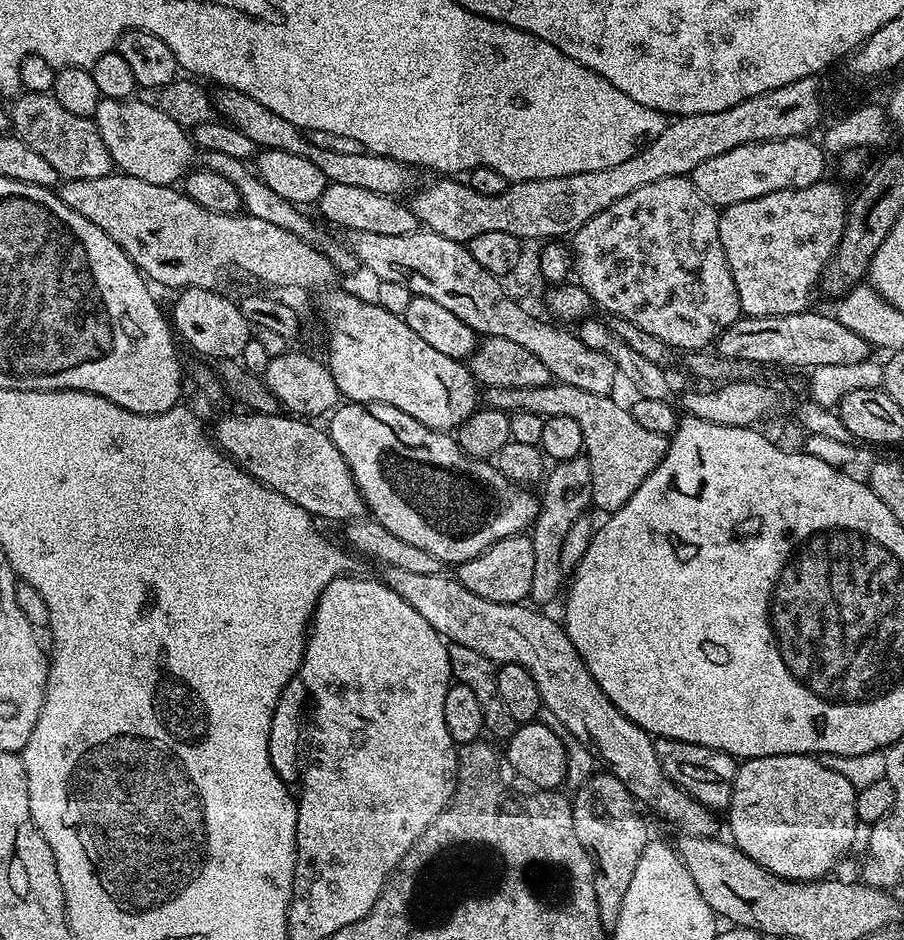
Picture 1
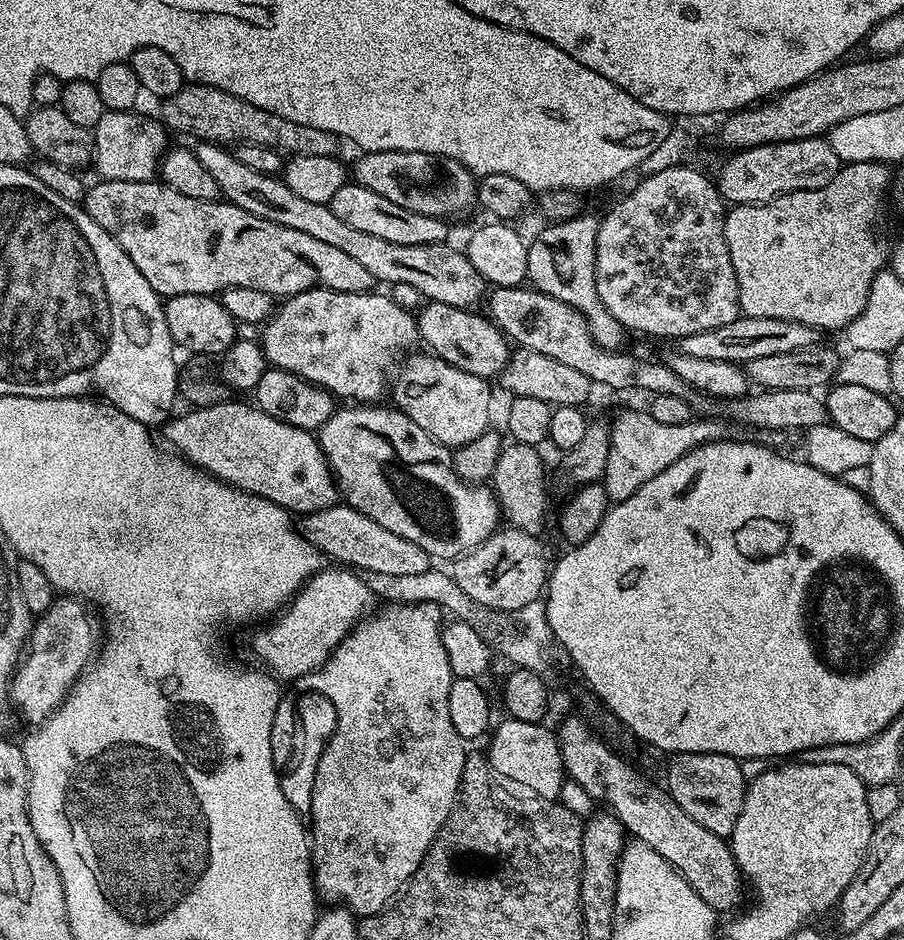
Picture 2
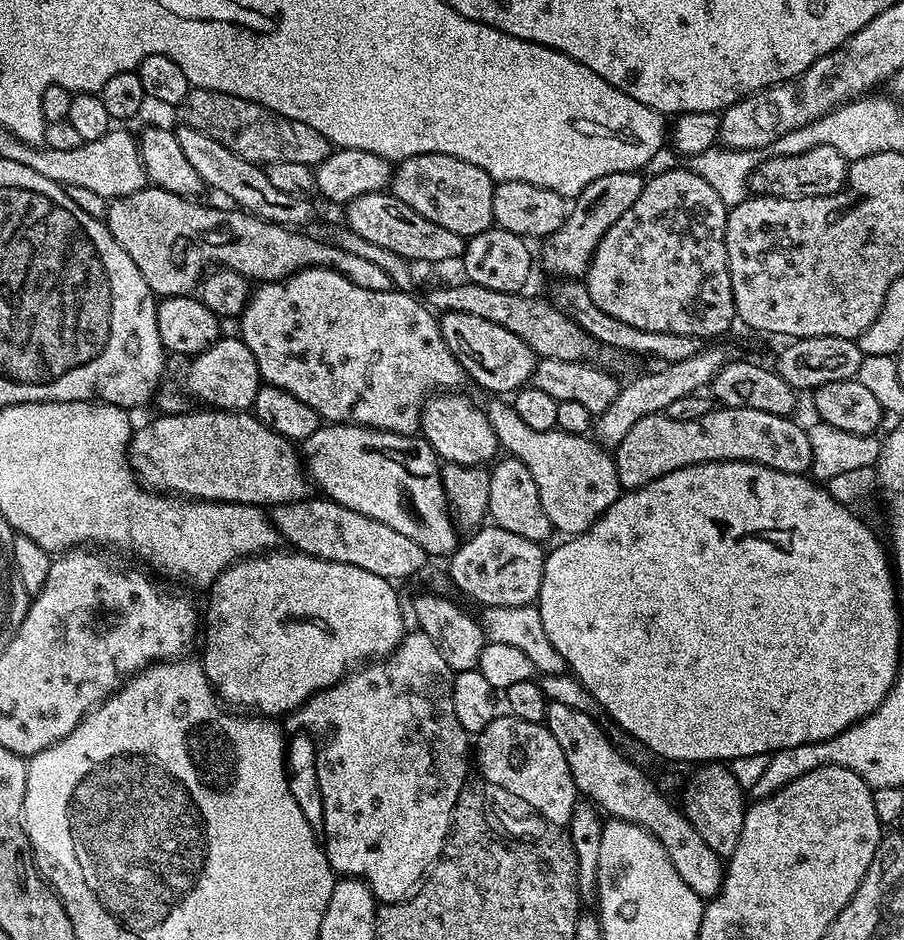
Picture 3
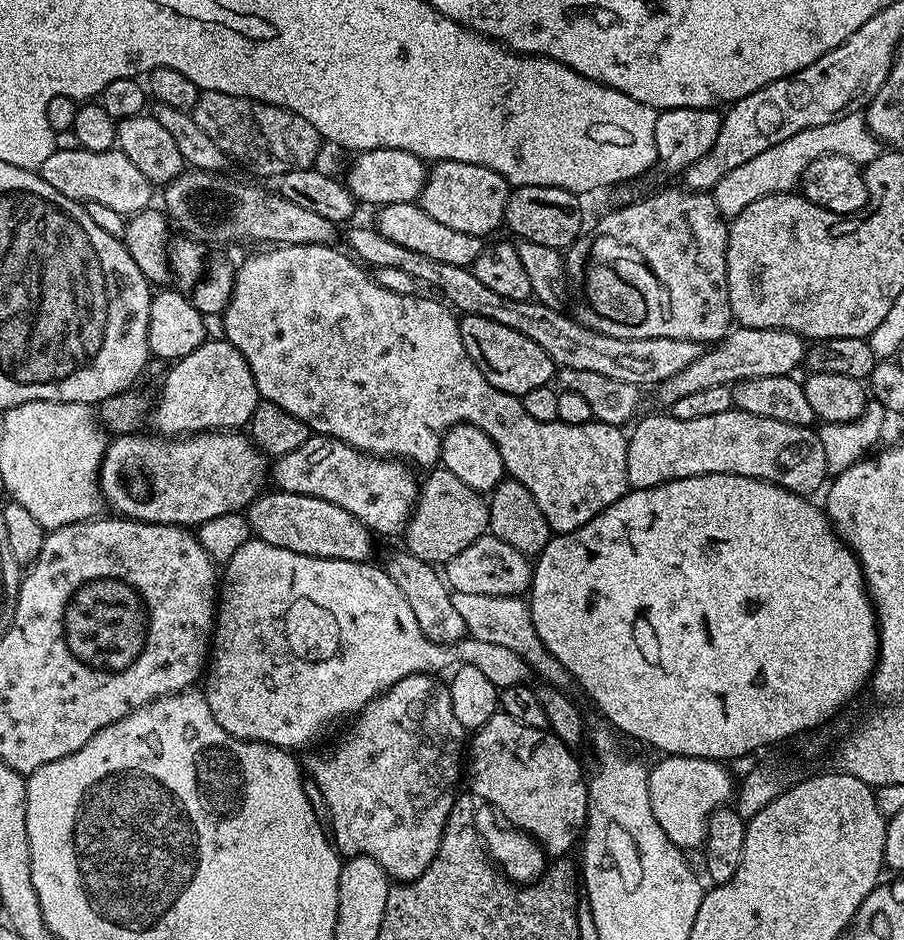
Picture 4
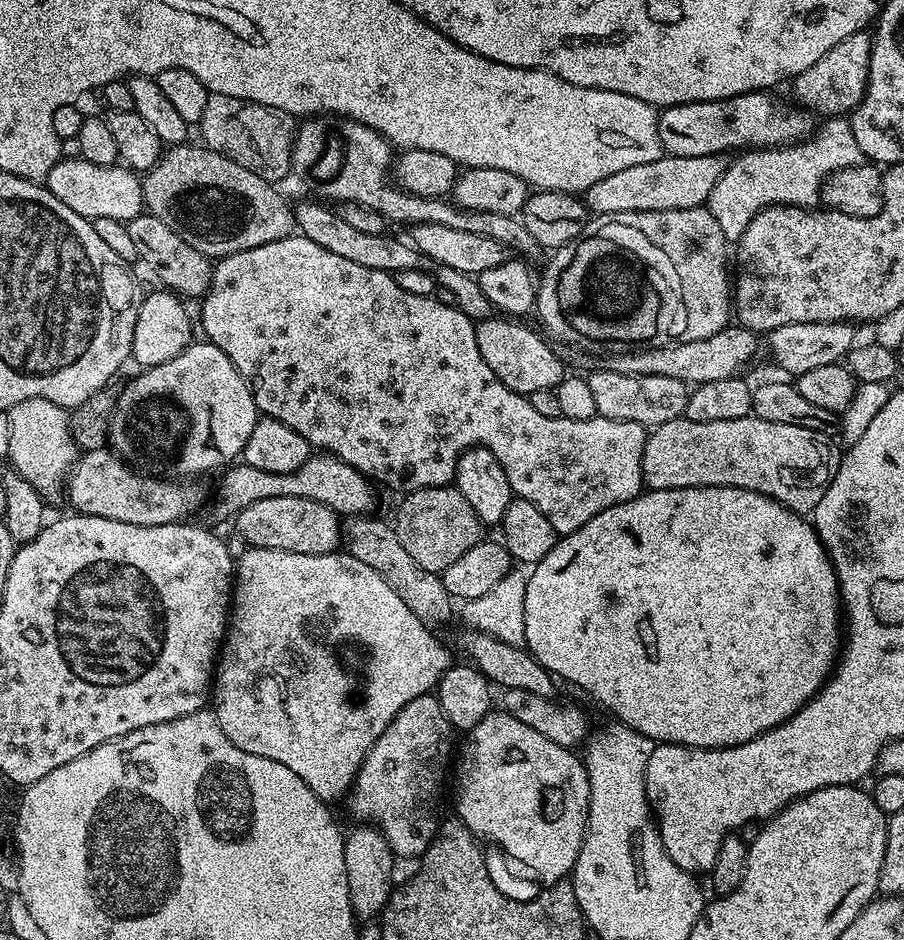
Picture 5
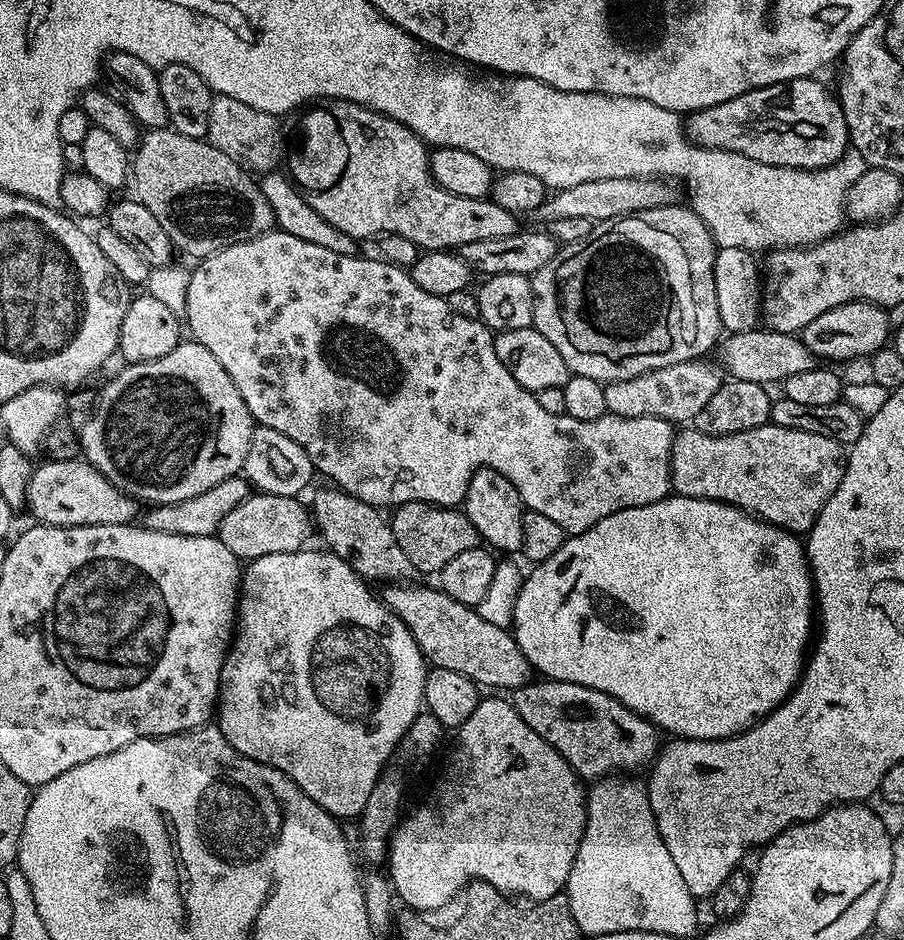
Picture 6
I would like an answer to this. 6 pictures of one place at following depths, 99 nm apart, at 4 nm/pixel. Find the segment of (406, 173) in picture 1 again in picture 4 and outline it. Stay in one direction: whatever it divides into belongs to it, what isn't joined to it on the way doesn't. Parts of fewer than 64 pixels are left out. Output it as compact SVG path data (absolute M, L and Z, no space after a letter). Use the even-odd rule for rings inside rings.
M438 160L428 168L428 177L418 203L426 214L430 214L430 218L450 226L450 230L462 230L462 234L488 238L496 227L499 229L504 223L509 191L508 179L486 166Z

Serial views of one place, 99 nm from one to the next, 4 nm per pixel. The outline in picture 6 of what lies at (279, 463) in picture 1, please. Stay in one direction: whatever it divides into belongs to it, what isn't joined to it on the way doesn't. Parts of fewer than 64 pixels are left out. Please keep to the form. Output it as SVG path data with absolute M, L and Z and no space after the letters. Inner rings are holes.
M83 458L75 460L48 460L44 465L33 467L28 483L27 511L32 511L32 520L50 526L118 526L130 524L137 519L138 501L118 490L92 464Z

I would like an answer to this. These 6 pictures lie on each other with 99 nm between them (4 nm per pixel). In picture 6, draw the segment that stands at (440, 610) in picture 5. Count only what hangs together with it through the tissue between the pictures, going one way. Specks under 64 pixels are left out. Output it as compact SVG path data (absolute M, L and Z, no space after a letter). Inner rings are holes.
M328 486L325 492L320 492L310 503L310 511L314 521L315 531L325 540L327 551L342 558L359 576L369 582L384 580L383 582L408 582L417 575L415 566L406 558L402 546L398 546L398 538L394 538L394 530L389 517L373 504L362 502L353 496L347 496L335 486Z

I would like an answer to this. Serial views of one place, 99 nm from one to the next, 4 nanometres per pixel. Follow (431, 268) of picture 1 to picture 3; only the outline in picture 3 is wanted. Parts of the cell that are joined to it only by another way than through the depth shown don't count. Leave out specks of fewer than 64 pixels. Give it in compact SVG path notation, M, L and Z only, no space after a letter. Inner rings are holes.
M180 124L175 129L175 133L178 146L182 146L182 154L194 165L194 171L200 175L205 186L211 191L213 188L214 191L229 196L233 200L231 203L237 209L251 212L253 216L259 216L261 220L269 220L285 226L304 226L304 223L311 218L313 201L277 190L271 184L270 178L266 178L261 165L246 162L246 158L238 158L233 152L226 150L222 142L214 142L214 138L185 124Z

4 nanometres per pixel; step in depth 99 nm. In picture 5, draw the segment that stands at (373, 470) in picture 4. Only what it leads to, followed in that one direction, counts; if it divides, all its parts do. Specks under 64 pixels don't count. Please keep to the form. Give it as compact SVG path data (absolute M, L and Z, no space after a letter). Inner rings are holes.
M312 454L298 470L290 474L270 474L270 470L258 470L254 466L243 462L236 462L223 473L220 480L220 489L216 497L211 497L206 513L213 520L213 525L220 524L223 520L231 521L246 506L258 502L262 498L310 498L314 502L322 502L330 510L334 510L341 517L366 516L377 511L376 491L377 485L363 476L354 466L342 462L336 456L327 454Z

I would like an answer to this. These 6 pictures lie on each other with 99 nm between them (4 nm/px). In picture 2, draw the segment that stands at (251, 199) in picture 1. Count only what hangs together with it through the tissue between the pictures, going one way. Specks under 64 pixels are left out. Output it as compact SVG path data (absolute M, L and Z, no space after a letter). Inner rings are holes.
M136 110L105 111L102 119L96 123L94 167L96 166L97 177L100 180L146 182L157 179L160 162L170 144L169 133L159 119L151 120L150 117L139 116L138 113Z

